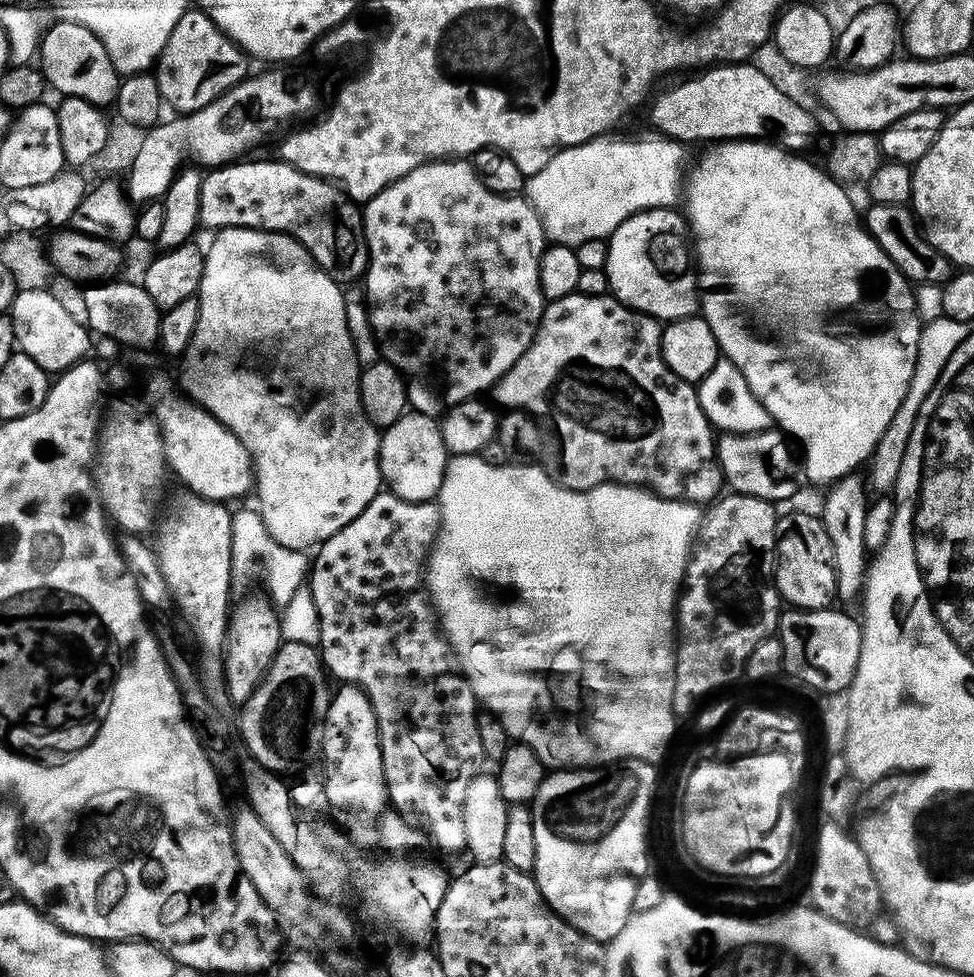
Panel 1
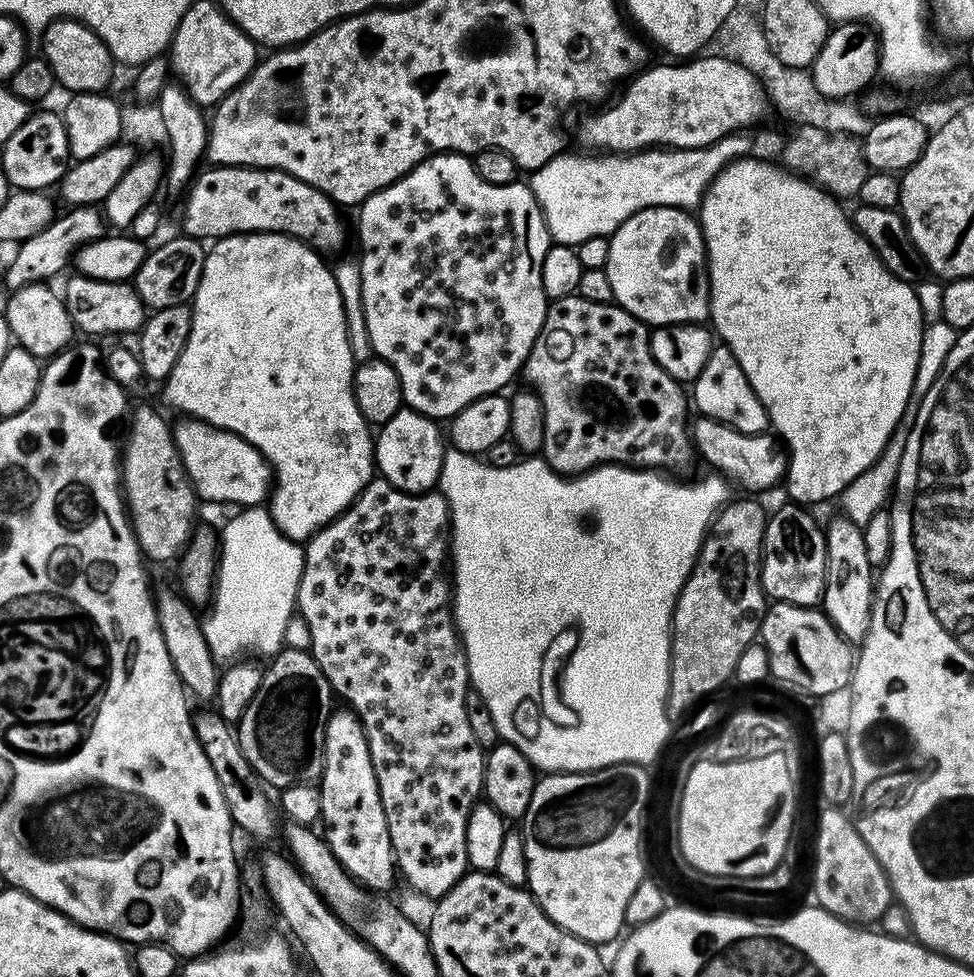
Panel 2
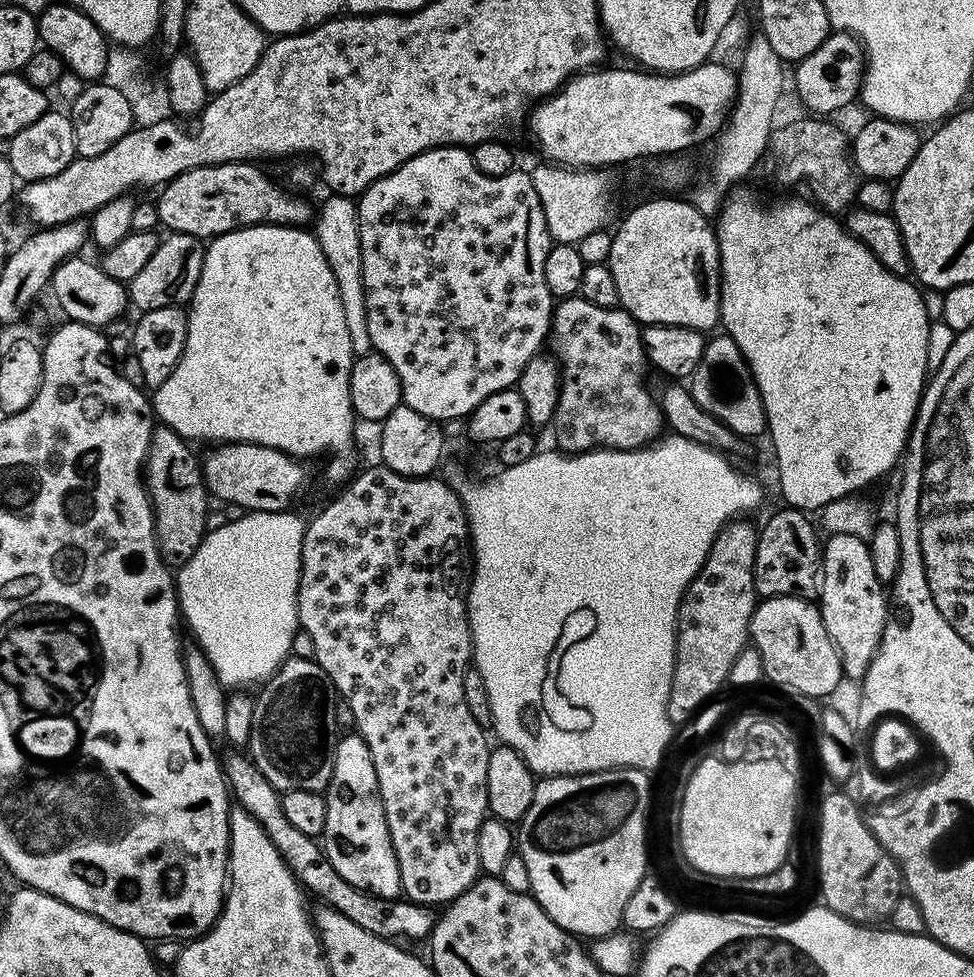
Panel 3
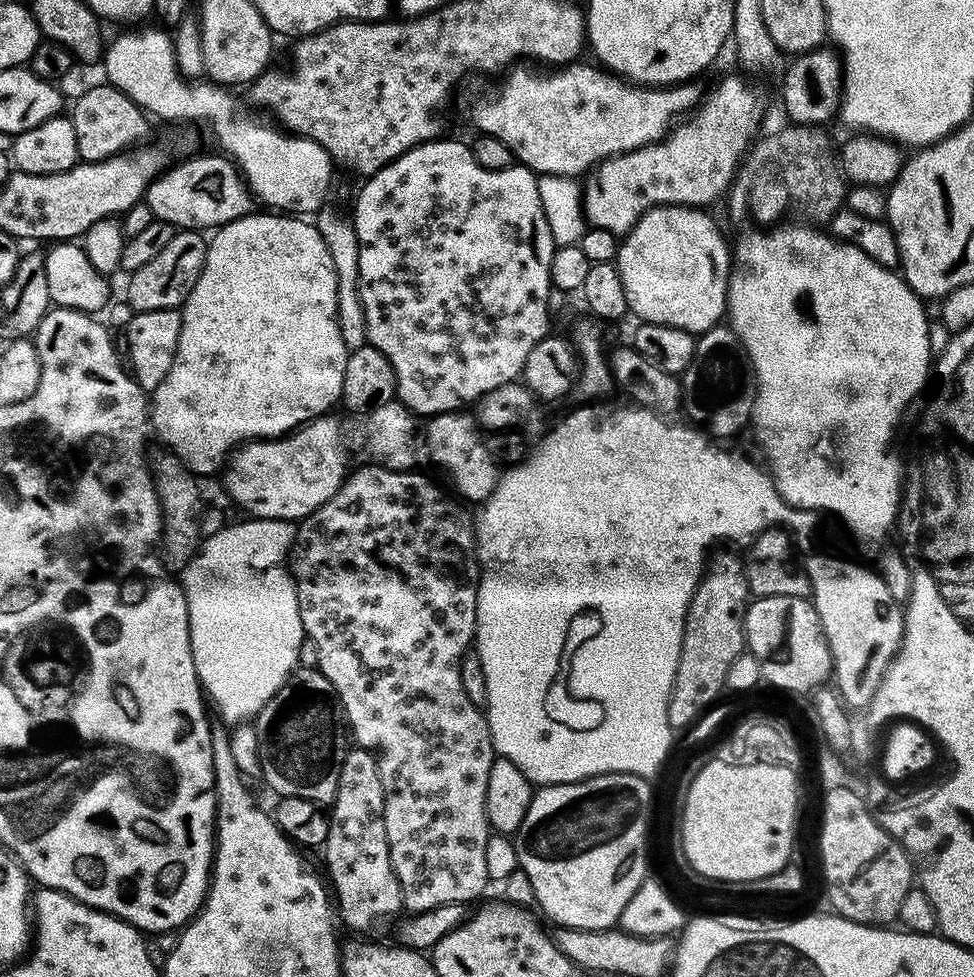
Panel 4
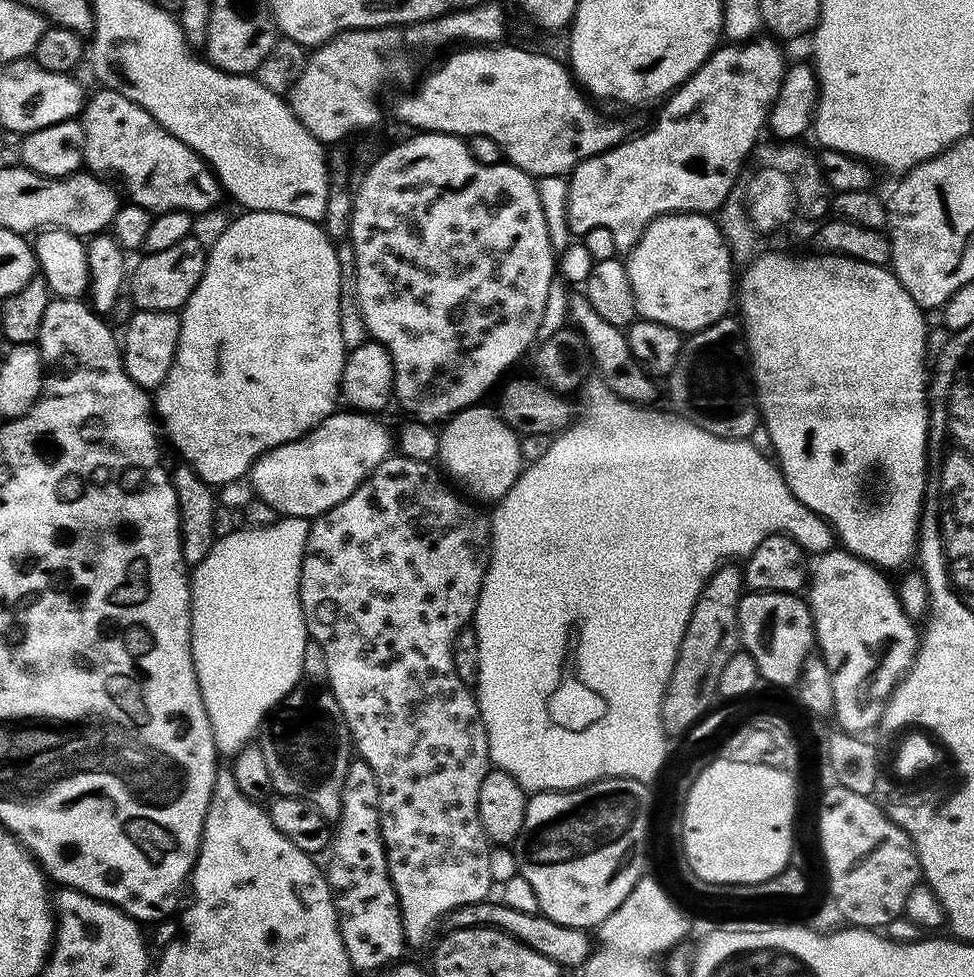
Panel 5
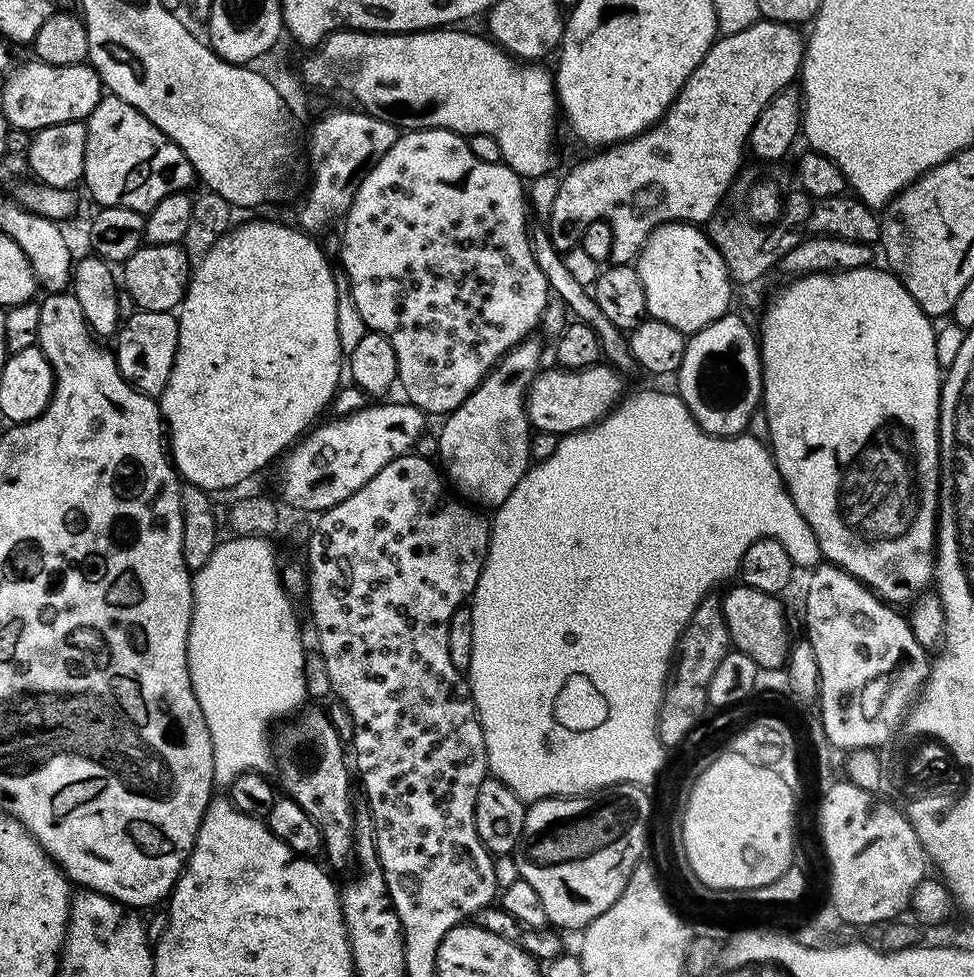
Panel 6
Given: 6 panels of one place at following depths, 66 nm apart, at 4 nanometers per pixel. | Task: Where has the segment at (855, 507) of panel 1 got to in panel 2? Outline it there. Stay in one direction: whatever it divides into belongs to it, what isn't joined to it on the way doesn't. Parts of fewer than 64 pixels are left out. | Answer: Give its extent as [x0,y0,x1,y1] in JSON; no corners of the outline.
[822,515,874,642]

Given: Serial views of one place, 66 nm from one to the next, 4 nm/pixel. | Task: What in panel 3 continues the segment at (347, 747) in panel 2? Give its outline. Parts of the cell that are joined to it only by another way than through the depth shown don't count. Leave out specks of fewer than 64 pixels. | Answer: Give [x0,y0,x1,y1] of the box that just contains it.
[323,735,401,900]

